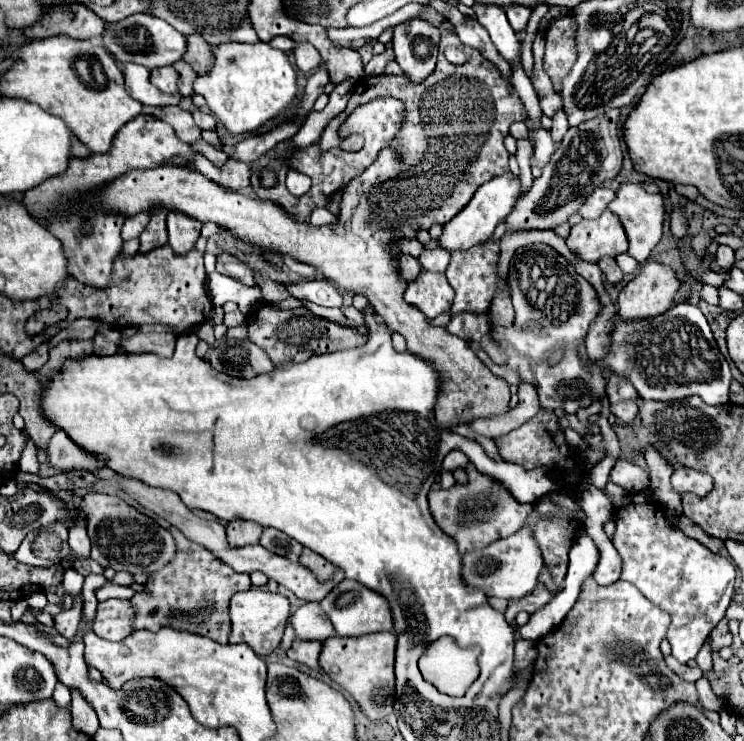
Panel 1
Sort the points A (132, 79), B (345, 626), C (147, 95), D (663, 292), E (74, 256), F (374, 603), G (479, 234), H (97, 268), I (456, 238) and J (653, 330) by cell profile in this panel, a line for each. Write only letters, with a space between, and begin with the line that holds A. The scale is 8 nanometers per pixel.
A C
B F
D
E H
G I
J

